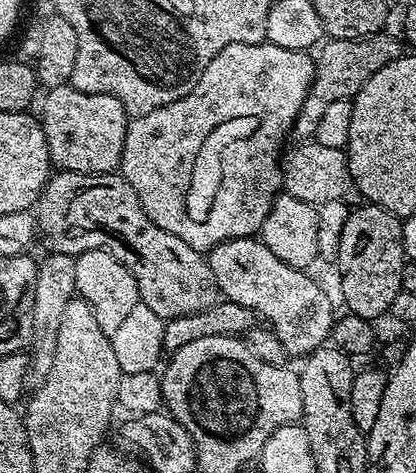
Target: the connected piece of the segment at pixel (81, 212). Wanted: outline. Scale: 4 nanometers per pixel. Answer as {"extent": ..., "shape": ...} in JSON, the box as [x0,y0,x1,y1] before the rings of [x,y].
{"extent":[33,170,220,320],"shape":[[[59,170],[52,173],[45,184],[39,201],[33,207],[35,229],[38,237],[50,253],[65,253],[78,256],[87,250],[104,250],[113,256],[137,280],[139,301],[149,307],[164,320],[201,313],[214,305],[220,297],[219,287],[215,285],[215,277],[209,268],[206,257],[200,251],[189,248],[185,240],[177,240],[173,232],[165,232],[165,228],[157,228],[153,220],[141,208],[141,200],[137,200],[137,192],[122,176],[122,173],[82,174]]]}

